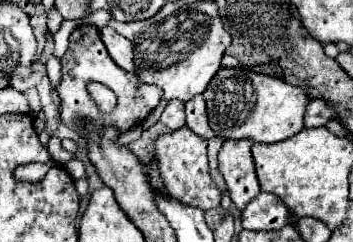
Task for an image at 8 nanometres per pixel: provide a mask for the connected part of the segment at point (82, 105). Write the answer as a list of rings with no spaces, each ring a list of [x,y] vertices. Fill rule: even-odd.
[[[82,25],[76,27],[70,33],[70,45],[68,51],[62,57],[62,79],[56,87],[60,99],[62,99],[62,123],[70,129],[74,129],[76,133],[82,133],[82,129],[86,129],[86,123],[92,127],[114,127],[118,133],[126,133],[128,129],[140,125],[150,111],[160,103],[160,89],[156,89],[154,85],[144,85],[142,81],[136,81],[134,73],[128,73],[124,69],[120,69],[110,57],[108,51],[104,49],[104,43],[100,41],[100,33],[94,25]],[[90,81],[100,81],[102,85],[110,87],[116,93],[118,105],[114,109],[114,113],[110,115],[102,115],[96,107],[96,103],[92,101],[92,97],[86,91],[86,85]]]

